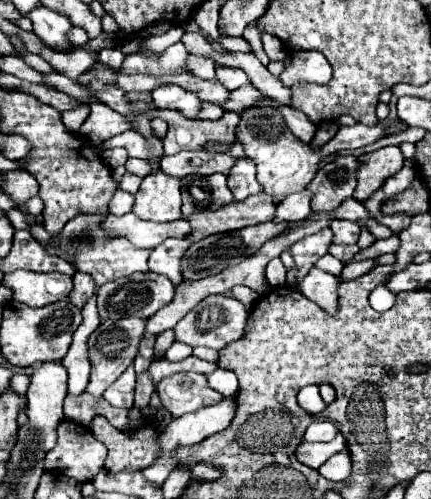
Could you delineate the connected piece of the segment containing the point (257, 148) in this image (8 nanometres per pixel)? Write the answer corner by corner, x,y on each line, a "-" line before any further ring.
259,101
259,105
251,105
251,109
245,109
241,115
241,121
235,129
237,141
243,145
245,155
251,157
257,163
257,181
263,187
263,193
271,195
275,203
283,201
283,197
303,191
315,177
319,163
329,157
331,153
343,151
343,149
359,149
365,147
373,141
377,141
379,137
383,137
383,127
381,125
363,125
363,123
355,123
351,127
339,127
339,131
335,133
333,139
329,139
325,145
321,145
319,149
313,149
309,143
303,143
301,139
297,139
289,127
285,125
283,115
277,111
275,101

